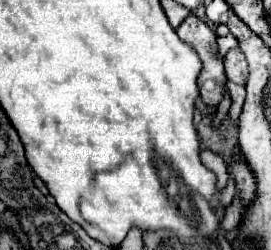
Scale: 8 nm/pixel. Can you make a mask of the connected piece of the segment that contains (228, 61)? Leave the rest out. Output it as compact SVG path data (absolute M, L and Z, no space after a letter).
M230 49L224 57L224 67L226 67L226 77L238 85L246 85L248 79L248 63L246 57L240 49Z

